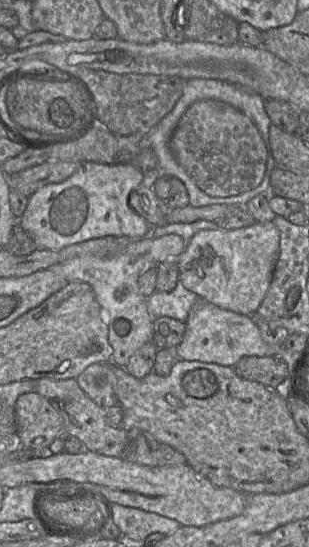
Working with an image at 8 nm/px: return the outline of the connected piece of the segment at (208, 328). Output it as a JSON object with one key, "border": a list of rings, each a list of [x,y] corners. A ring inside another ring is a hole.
{"border":[[[199,299],[195,304],[185,324],[183,340],[174,349],[178,359],[233,367],[243,356],[288,358],[284,344],[269,344],[263,340],[257,324],[251,316],[222,309],[203,299]]]}

